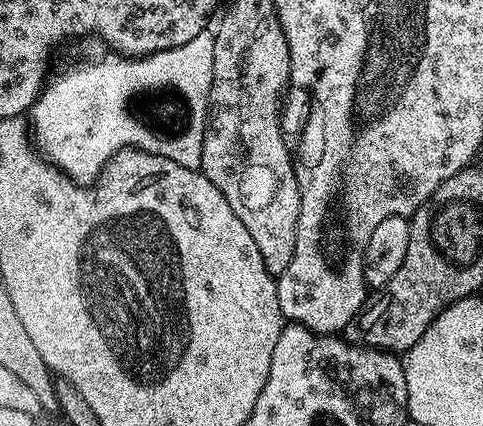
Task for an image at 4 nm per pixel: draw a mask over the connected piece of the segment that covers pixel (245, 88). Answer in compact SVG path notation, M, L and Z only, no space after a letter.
M275 16L275 23L255 25L245 25L245 31L233 31L239 33L233 39L213 36L213 89L209 94L200 170L221 190L223 197L227 197L227 205L235 209L235 217L247 225L247 233L251 233L255 245L259 245L259 253L263 253L265 268L276 277L287 269L287 265L291 265L291 257L295 257L295 233L301 212L301 190L297 184L295 159L289 156L289 147L281 132L281 94L291 83L291 76L287 74L287 69L291 69L291 57L278 16Z

